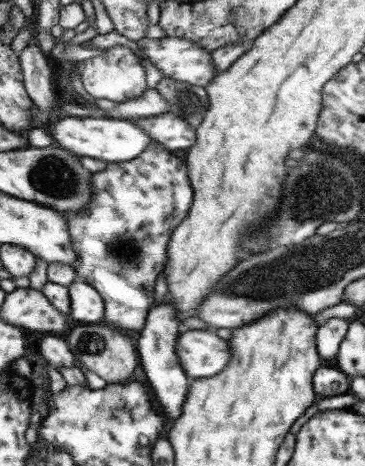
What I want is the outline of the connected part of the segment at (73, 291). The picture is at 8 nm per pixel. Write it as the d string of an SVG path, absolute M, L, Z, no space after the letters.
M75 281L69 287L71 315L83 324L101 324L105 317L104 297L89 282Z

